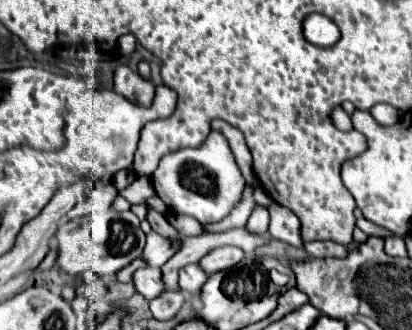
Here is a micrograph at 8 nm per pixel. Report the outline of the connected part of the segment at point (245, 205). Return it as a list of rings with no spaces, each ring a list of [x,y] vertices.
[[[245,188],[243,192],[243,200],[239,202],[239,206],[221,222],[215,222],[212,224],[204,224],[204,230],[206,232],[223,232],[227,228],[237,228],[237,226],[245,226],[247,224],[247,218],[251,214],[255,206],[255,198],[253,198],[253,188]]]

